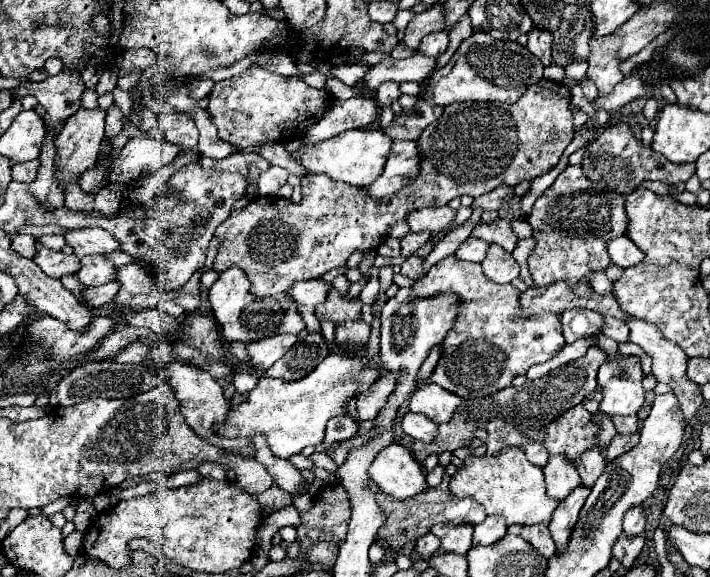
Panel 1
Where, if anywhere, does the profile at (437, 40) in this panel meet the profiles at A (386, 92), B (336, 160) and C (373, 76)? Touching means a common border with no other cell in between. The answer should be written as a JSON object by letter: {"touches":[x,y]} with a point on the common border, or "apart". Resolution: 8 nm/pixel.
{"A":"apart","B":"apart","C":{"touches":[426,55]}}

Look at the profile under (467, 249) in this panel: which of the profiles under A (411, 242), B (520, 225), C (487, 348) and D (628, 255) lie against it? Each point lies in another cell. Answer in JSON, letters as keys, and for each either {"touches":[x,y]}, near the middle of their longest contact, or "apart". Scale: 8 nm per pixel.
{"A":"apart","B":"apart","C":{"touches":[465,260]},"D":"apart"}

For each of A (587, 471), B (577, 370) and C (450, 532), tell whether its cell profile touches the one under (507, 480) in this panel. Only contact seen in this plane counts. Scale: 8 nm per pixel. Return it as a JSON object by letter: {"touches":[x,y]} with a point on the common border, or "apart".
{"A":"apart","B":{"touches":[522,450]},"C":"apart"}

